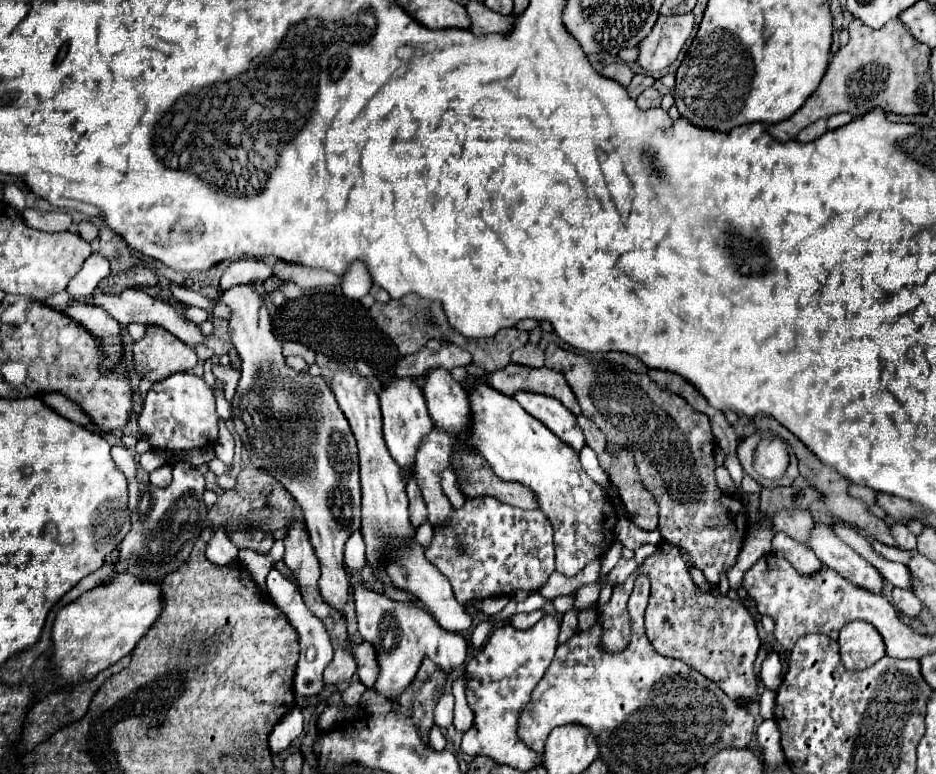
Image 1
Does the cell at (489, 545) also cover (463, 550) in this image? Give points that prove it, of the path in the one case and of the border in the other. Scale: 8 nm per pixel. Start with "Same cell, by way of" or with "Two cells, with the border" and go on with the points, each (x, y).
Same cell, by way of (476, 543)

